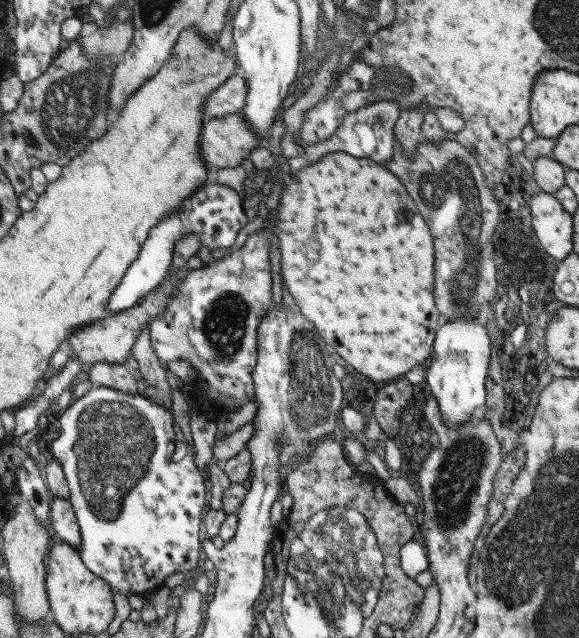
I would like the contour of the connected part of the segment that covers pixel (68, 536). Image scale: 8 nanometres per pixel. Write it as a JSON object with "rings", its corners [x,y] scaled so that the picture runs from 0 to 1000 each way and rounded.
{"rings":[[[92,779],[86,787],[86,818],[86,828],[92,828],[97,842],[135,862],[142,843],[124,788],[119,784]]]}

